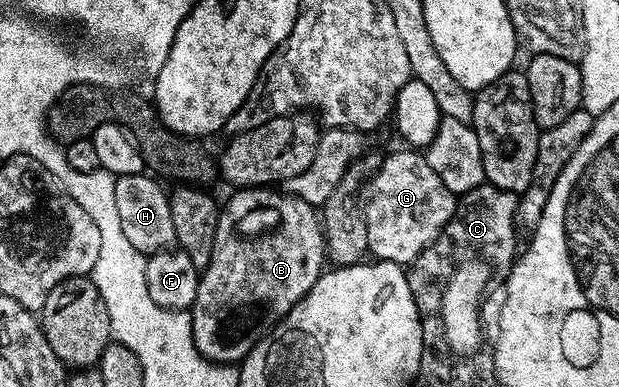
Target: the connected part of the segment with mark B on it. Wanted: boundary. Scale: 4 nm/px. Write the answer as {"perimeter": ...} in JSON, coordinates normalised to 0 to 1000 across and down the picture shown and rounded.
{"perimeter":[[[386,486],[378,494],[380,504],[368,517],[354,545],[354,576],[351,579],[351,610],[344,620],[344,651],[333,693],[321,711],[321,742],[315,783],[309,788],[309,866],[315,894],[323,915],[338,935],[355,941],[386,941],[397,925],[399,915],[420,884],[449,832],[506,744],[517,708],[525,698],[525,638],[522,630],[522,587],[517,556],[511,535],[499,530],[477,501],[465,501],[451,486]]]}

